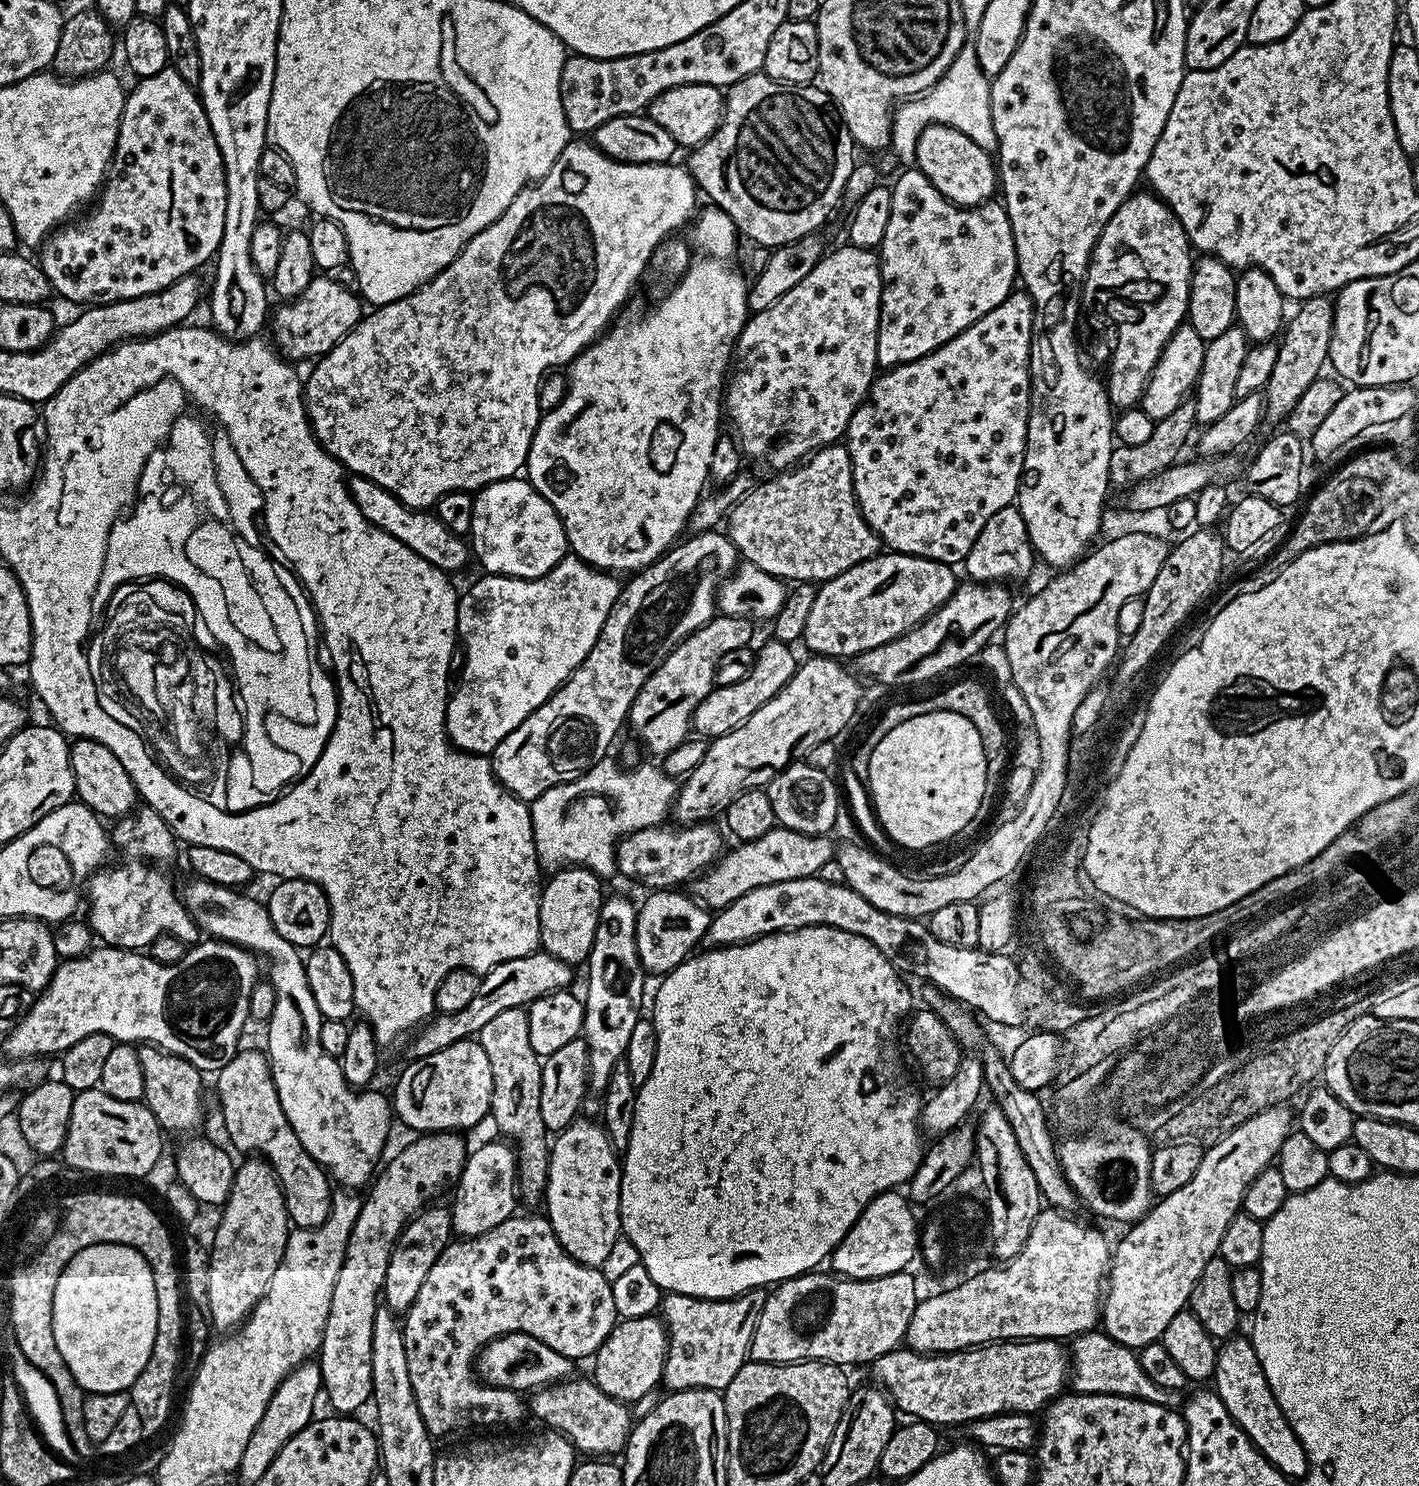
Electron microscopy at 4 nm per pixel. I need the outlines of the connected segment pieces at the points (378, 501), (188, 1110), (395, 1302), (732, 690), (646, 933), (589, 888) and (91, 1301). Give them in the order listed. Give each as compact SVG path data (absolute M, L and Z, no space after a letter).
M349 475L347 482L348 493L354 498L358 510L362 510L362 514L371 524L386 530L386 534L398 538L398 542L414 550L414 554L418 554L423 560L446 573L455 574L459 568L467 566L468 560L470 561L469 545L461 537L446 530L435 511L406 506L397 496L390 494L390 490L378 486L378 482L370 482L370 478L365 476Z
M142 1044L136 1048L138 1062L142 1062L142 1082L144 1083L144 1105L154 1114L161 1129L168 1132L192 1134L197 1131L204 1116L204 1100L200 1097L202 1074L186 1058L164 1052L152 1044Z
M423 1207L400 1231L400 1236L390 1254L390 1262L386 1266L382 1298L387 1307L397 1314L407 1312L414 1298L418 1298L418 1289L421 1288L422 1282L426 1282L426 1274L430 1274L430 1266L438 1262L442 1250L454 1236L451 1211L447 1207L432 1207Z
M769 639L761 649L757 651L757 658L750 672L740 682L731 686L715 687L710 695L707 695L695 708L692 716L693 731L708 740L725 736L730 730L736 729L738 725L744 724L754 711L765 705L770 698L774 698L782 688L793 677L798 667L798 659L793 654L793 647L775 639Z
M652 890L647 895L636 913L636 953L645 973L667 974L697 951L708 929L710 912L684 890Z
M575 866L551 873L543 881L540 889L540 948L543 951L573 966L587 961L606 899L600 884L601 877L595 876L589 868Z
M95 1244L74 1254L54 1286L52 1325L54 1342L58 1342L58 1350L62 1358L66 1358L66 1366L70 1366L70 1374L74 1374L85 1393L128 1392L138 1374L142 1374L150 1350L154 1350L154 1334L158 1330L154 1274L142 1254L121 1244Z

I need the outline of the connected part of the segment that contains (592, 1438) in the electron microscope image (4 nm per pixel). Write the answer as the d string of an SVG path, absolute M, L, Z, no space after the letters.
M591 1378L576 1379L561 1380L559 1384L550 1384L531 1393L531 1415L533 1412L545 1424L545 1429L565 1436L577 1453L592 1452L588 1454L596 1458L607 1457L607 1452L623 1453L634 1423L629 1405L623 1400L609 1398Z

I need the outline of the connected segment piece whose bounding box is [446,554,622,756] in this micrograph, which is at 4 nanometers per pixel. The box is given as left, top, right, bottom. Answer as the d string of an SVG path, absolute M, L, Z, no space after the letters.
M567 554L549 573L544 577L535 577L532 580L523 580L522 577L495 576L484 574L481 580L476 580L468 588L468 593L459 597L456 606L456 630L459 639L462 641L462 652L464 648L464 673L460 676L460 685L455 685L454 691L448 697L448 709L446 710L446 730L448 739L455 748L462 752L470 752L473 756L488 756L496 749L498 742L506 738L523 720L528 717L538 706L546 703L560 685L571 676L572 671L590 654L594 642L598 642L598 634L602 634L602 626L610 614L610 610L616 605L622 587L621 581L613 573L605 572L603 568L594 568L585 560L577 556Z

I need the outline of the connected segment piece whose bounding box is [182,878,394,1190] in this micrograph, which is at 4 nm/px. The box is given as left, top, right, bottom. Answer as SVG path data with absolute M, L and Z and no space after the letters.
M199 878L189 881L189 884L182 888L182 899L201 933L207 934L213 940L237 944L238 947L246 948L259 957L266 956L272 960L270 983L276 991L276 1001L274 1014L266 1021L266 1055L268 1065L272 1067L274 1086L278 1090L278 1102L282 1102L282 1110L286 1113L294 1134L298 1134L298 1142L302 1142L306 1154L318 1161L337 1185L348 1190L360 1190L365 1183L364 1188L377 1173L378 1165L381 1163L380 1155L388 1144L388 1135L392 1132L392 1124L394 1125L394 1109L389 1097L383 1096L380 1092L372 1092L373 1090L357 1090L349 1086L340 1069L339 1059L322 1050L322 1042L318 1038L322 1017L318 1010L318 1002L314 1002L314 994L310 994L310 986L306 982L305 957L301 949L286 942L286 938L282 938L282 934L274 930L274 922L270 922L267 907L261 901L259 904L258 901L243 896L245 893L235 888L223 888Z

